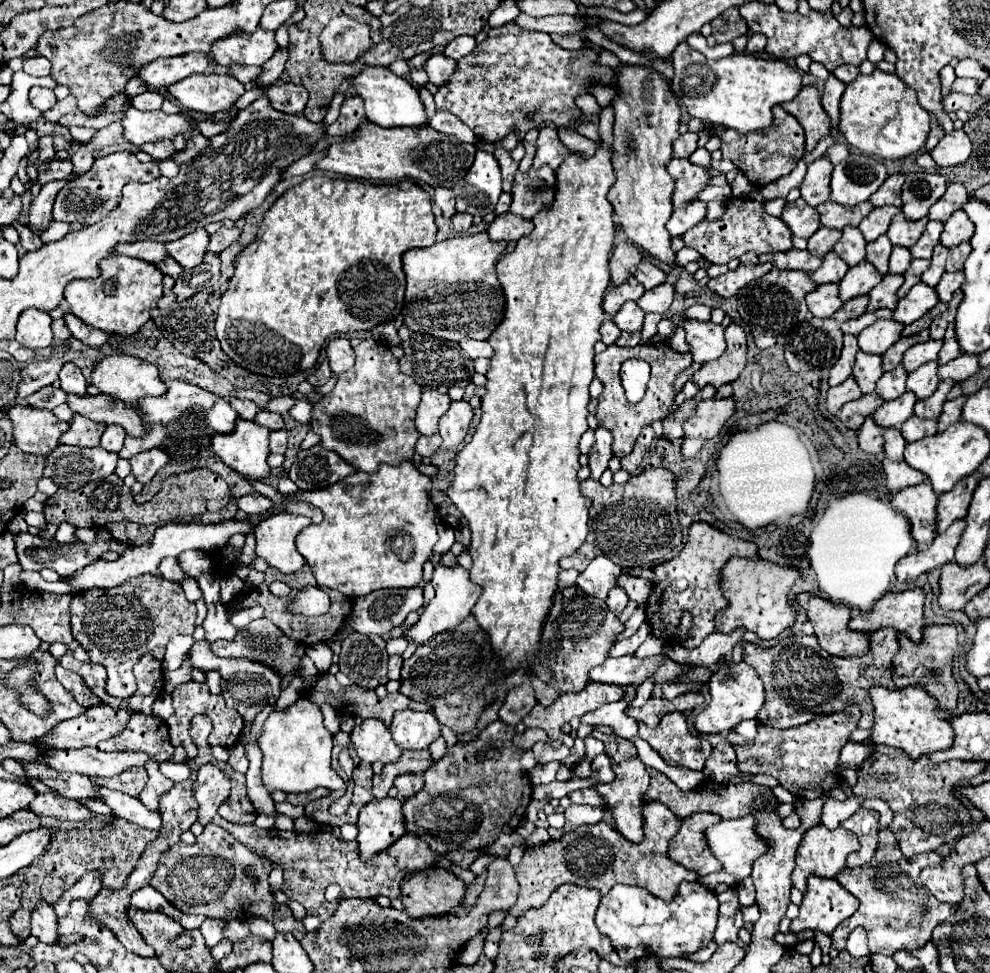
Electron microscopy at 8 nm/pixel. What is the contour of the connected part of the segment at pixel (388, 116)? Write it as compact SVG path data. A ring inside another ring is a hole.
M363 66L363 70L353 78L353 88L363 98L367 120L373 124L379 124L383 128L427 124L417 88L413 88L409 80L395 76L387 66Z

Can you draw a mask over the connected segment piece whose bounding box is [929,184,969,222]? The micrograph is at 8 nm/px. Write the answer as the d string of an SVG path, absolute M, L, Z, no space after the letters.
M949 184L947 192L943 194L943 200L939 200L939 204L935 204L935 208L931 208L929 220L947 222L949 216L955 210L959 210L967 200L969 200L969 194L967 194L967 190L965 190L963 184Z

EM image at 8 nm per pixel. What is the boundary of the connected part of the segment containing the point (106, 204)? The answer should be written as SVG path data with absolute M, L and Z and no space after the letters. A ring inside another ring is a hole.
M155 142L151 144L151 162L139 162L133 152L115 152L103 158L97 158L93 162L93 168L85 172L83 176L71 180L55 198L53 204L53 220L57 222L81 222L85 226L91 226L107 216L111 208L115 208L121 202L121 188L127 182L151 182L161 176L159 162L169 160L175 152L173 142Z

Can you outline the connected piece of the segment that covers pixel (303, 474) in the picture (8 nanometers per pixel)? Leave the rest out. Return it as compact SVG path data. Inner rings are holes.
M317 444L297 454L297 462L289 470L289 478L299 486L299 490L319 490L343 480L351 472L355 472L355 468L339 454Z

